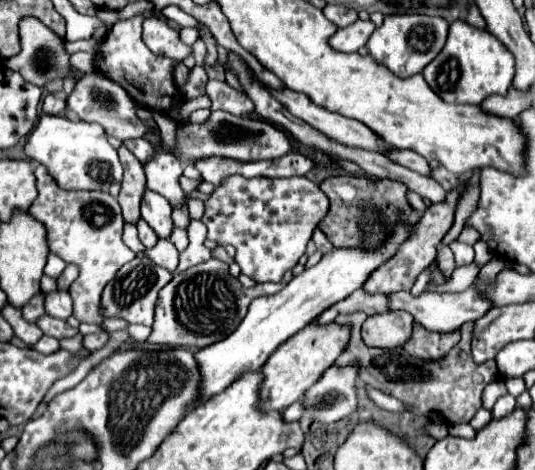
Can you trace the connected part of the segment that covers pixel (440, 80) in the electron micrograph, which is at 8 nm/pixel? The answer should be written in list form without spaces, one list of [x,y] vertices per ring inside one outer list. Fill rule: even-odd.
[[[455,20],[449,28],[449,38],[441,54],[423,70],[431,90],[451,104],[481,104],[487,96],[505,96],[515,76],[515,58],[509,50],[487,30]]]

